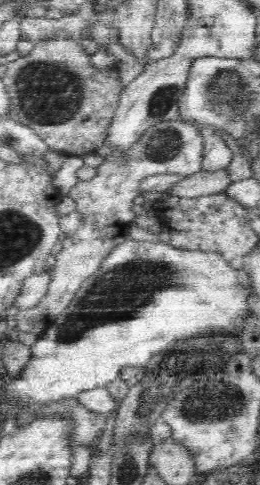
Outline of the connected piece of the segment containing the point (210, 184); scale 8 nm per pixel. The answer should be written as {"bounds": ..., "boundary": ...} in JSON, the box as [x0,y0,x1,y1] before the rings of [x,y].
{"bounds":[172,167,231,197],"boundary":[[[219,167],[215,171],[202,169],[193,175],[187,176],[183,181],[172,186],[172,192],[181,197],[197,197],[225,191],[231,183],[231,178],[226,167]]]}

